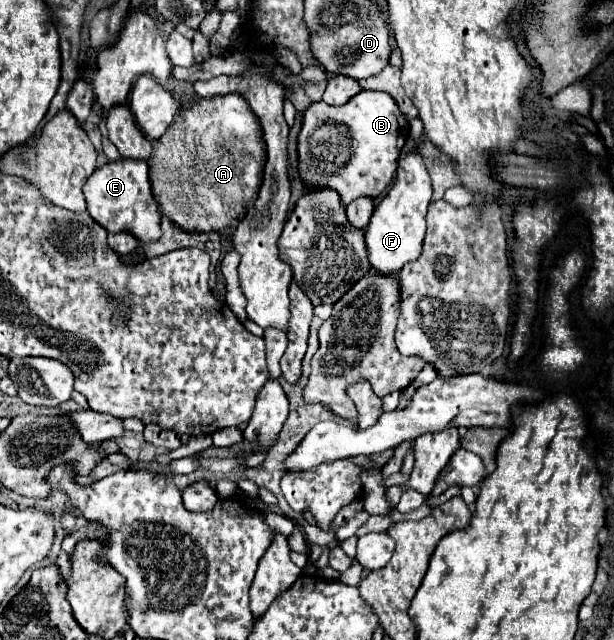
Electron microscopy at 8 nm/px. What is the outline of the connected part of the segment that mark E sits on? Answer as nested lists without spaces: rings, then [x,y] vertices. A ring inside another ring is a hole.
[[[118,159],[102,165],[90,175],[82,187],[86,199],[86,211],[94,221],[98,221],[108,233],[126,231],[134,235],[140,243],[152,243],[162,237],[158,203],[150,191],[148,165],[136,159]]]

